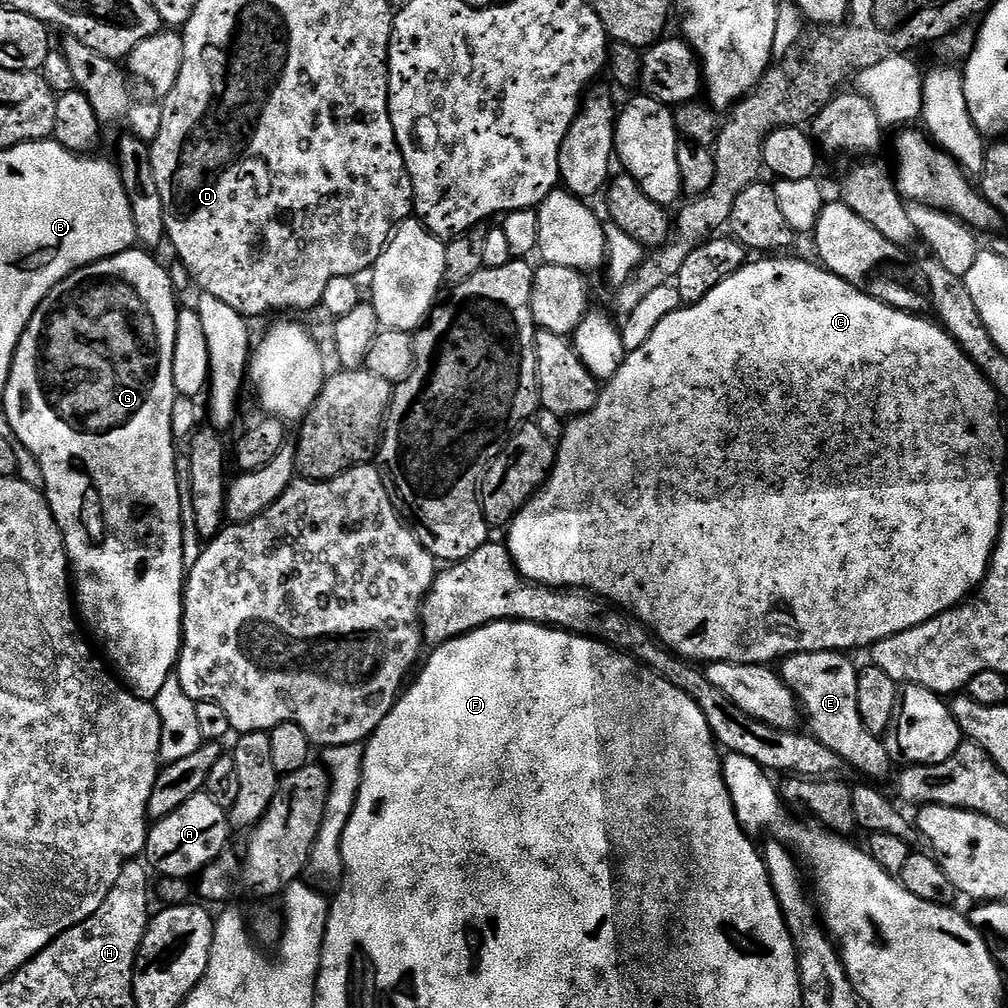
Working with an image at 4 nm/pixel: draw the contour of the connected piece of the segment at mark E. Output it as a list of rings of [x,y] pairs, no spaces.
[[[799,652],[785,656],[778,671],[788,689],[796,695],[806,724],[808,720],[807,731],[822,742],[822,746],[830,746],[845,765],[850,764],[861,772],[864,775],[861,777],[881,782],[893,775],[894,757],[887,743],[866,730],[866,722],[862,722],[862,714],[858,710],[860,673],[857,665],[852,665],[848,658],[843,652]]]

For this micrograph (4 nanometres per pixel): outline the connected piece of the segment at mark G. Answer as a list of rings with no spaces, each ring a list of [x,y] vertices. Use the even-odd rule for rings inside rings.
[[[136,251],[120,252],[116,256],[79,268],[74,274],[58,282],[58,286],[54,286],[50,294],[46,294],[34,318],[30,318],[26,330],[20,336],[20,345],[16,347],[16,357],[12,360],[8,385],[2,394],[2,400],[4,400],[4,416],[12,427],[11,435],[15,437],[25,453],[32,452],[37,466],[40,467],[40,476],[44,479],[42,491],[60,527],[64,549],[68,551],[70,576],[74,581],[74,604],[78,609],[79,619],[90,636],[92,631],[91,639],[97,645],[100,643],[104,647],[109,660],[107,663],[118,673],[124,687],[139,700],[152,702],[155,701],[158,690],[162,690],[166,678],[170,678],[175,673],[184,635],[186,560],[184,564],[184,524],[180,521],[182,480],[181,477],[180,480],[176,477],[178,444],[172,439],[170,430],[170,414],[174,410],[177,397],[174,386],[174,342],[178,326],[178,303],[176,304],[178,296],[173,291],[167,267],[163,263],[160,265],[152,257],[155,255],[151,251]]]

